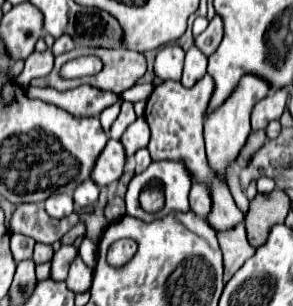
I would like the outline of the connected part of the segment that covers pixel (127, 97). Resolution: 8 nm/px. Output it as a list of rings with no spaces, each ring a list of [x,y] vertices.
[[[146,83],[146,85],[134,85],[134,87],[130,87],[130,89],[126,89],[120,97],[124,99],[124,101],[130,101],[130,103],[136,103],[136,101],[146,101],[148,99],[148,95],[152,93],[152,83]]]

